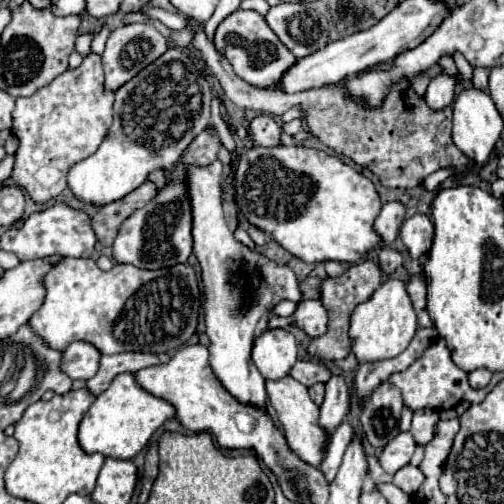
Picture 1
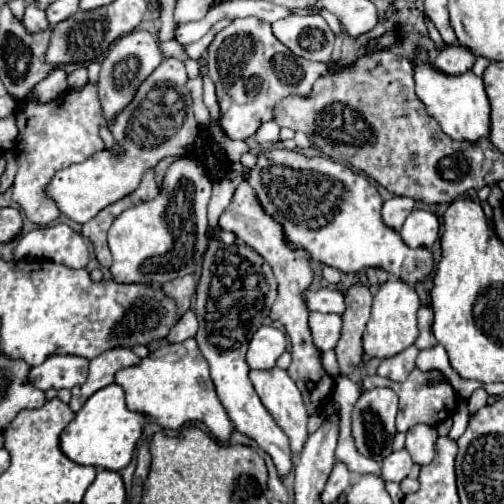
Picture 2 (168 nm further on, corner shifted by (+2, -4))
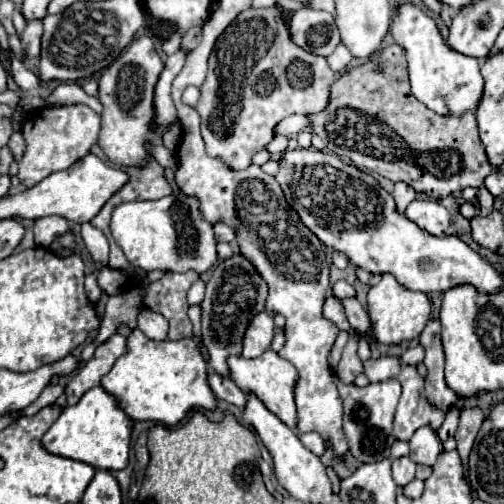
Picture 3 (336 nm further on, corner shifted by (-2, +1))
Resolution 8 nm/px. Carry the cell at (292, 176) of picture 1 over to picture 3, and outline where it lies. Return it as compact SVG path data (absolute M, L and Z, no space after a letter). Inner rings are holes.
M315 148L285 150L275 176L287 204L299 214L301 222L331 250L343 252L349 262L373 274L393 274L399 284L425 294L445 292L469 282L479 292L497 292L499 272L455 236L431 236L395 210L393 196L379 182L343 162L333 152Z

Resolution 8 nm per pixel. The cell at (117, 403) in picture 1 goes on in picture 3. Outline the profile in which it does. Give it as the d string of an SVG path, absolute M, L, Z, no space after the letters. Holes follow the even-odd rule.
M97 386L83 394L75 406L67 406L55 424L43 436L43 446L57 456L87 462L101 470L123 470L129 462L131 418L119 406L119 400Z

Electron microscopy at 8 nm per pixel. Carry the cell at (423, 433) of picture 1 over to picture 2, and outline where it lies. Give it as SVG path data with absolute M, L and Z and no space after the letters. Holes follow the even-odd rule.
M415 425L413 429L409 429L405 449L409 451L413 463L429 465L435 457L435 441L437 441L435 427Z

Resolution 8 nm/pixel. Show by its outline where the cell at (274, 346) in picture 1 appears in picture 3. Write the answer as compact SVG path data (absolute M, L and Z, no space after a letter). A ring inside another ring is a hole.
M257 314L247 332L245 332L245 340L243 340L243 358L257 358L261 356L265 350L271 348L275 336L275 324L273 324L273 316L271 314Z

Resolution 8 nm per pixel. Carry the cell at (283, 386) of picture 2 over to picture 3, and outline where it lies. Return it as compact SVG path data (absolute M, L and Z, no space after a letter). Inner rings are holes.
M267 350L263 356L247 360L243 356L233 356L229 358L229 370L231 370L231 380L247 392L253 392L259 396L259 400L281 420L285 422L291 430L297 430L297 406L293 400L293 388L297 384L297 370L293 364L283 360L277 352Z

